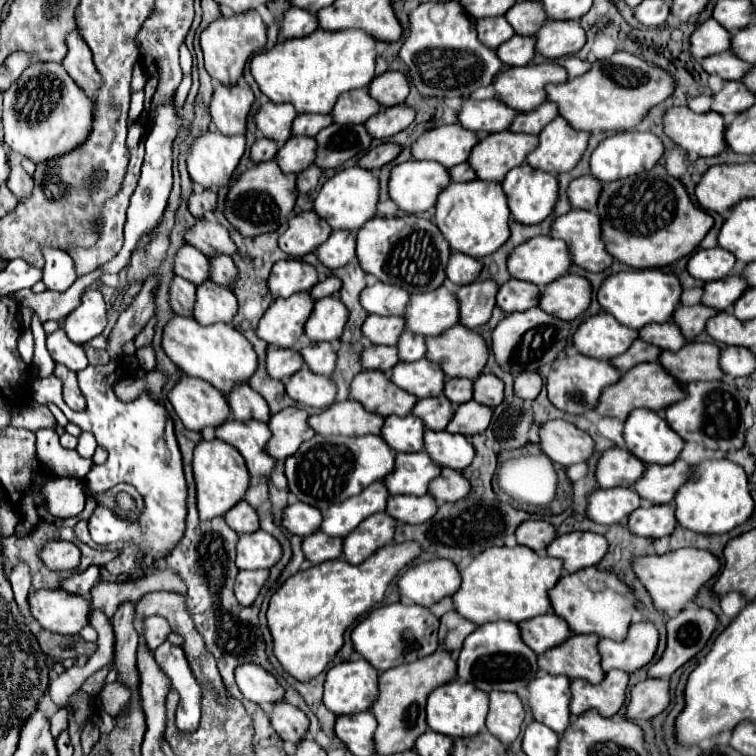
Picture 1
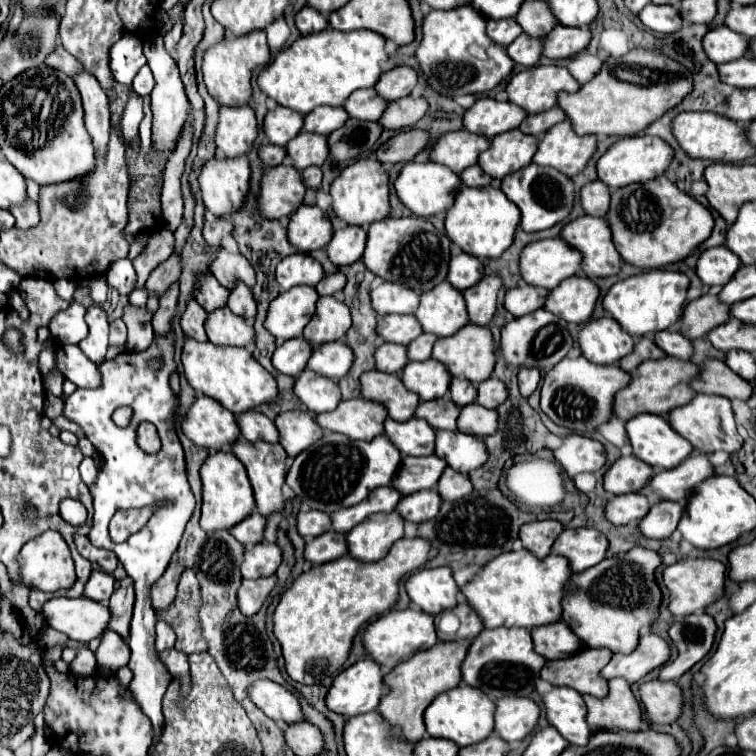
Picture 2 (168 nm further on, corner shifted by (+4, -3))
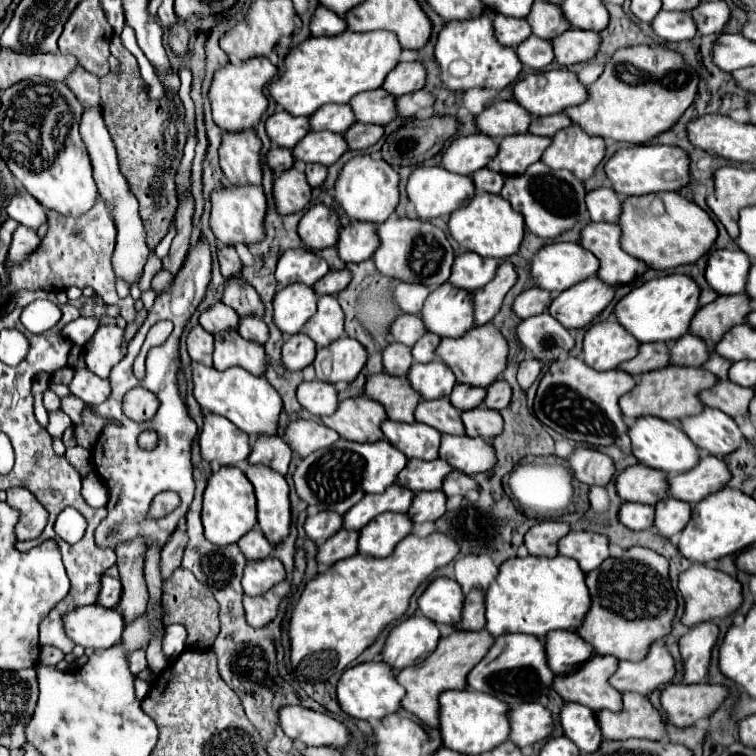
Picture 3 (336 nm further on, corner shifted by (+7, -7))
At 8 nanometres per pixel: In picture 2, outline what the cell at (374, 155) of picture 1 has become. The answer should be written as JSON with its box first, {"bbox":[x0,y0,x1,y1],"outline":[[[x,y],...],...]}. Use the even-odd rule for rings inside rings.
{"bbox":[377,128,429,164],"outline":[[[405,128],[397,132],[393,138],[389,138],[383,146],[379,146],[377,160],[383,164],[395,164],[395,162],[411,162],[421,150],[425,150],[429,144],[429,132],[421,128]]]}

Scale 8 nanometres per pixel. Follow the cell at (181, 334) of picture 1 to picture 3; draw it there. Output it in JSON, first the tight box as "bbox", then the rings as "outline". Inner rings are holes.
{"bbox":[192,362,282,438],"outline":[[[192,362],[192,382],[194,398],[198,400],[202,410],[226,416],[252,438],[258,434],[276,434],[278,414],[282,412],[282,400],[278,392],[270,386],[270,382],[264,380],[264,376],[254,376],[238,366],[218,372],[216,368]]]}

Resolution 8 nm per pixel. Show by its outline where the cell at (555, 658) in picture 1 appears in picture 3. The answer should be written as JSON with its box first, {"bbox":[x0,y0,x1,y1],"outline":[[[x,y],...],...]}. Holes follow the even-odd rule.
{"bbox":[552,656,622,712],"outline":[[[594,656],[586,664],[582,664],[578,668],[578,672],[570,672],[566,676],[556,676],[552,690],[566,702],[578,702],[578,704],[584,704],[592,710],[606,708],[612,712],[620,712],[622,710],[622,696],[616,688],[612,688],[608,684],[608,678],[614,674],[616,668],[618,668],[618,660],[614,656]]]}

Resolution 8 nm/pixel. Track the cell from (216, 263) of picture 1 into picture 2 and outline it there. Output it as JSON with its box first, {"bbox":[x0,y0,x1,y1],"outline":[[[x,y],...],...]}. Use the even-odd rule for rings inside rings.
{"bbox":[227,284,257,320],"outline":[[[237,284],[237,288],[233,288],[227,306],[231,308],[233,314],[237,314],[245,320],[255,320],[257,302],[253,300],[253,294],[249,288],[245,288],[245,284]]]}

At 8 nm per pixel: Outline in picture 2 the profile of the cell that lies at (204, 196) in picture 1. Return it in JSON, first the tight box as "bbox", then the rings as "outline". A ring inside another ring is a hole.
{"bbox":[203,218,233,250],"outline":[[[207,218],[205,222],[205,228],[203,228],[203,236],[207,240],[207,244],[215,250],[221,248],[221,238],[223,236],[229,236],[233,230],[233,222],[229,218],[225,220],[213,220],[213,218]]]}

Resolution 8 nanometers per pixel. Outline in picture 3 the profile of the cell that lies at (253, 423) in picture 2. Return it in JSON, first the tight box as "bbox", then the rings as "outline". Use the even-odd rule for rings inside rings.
{"bbox":[248,436,292,474],"outline":[[[258,436],[252,444],[252,452],[248,456],[250,464],[266,464],[278,470],[280,474],[288,472],[288,464],[292,458],[292,450],[280,436]]]}

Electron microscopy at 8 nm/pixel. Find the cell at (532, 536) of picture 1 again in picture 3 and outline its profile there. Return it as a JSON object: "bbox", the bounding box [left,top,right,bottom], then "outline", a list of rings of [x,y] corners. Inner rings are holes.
{"bbox":[524,520,570,558],"outline":[[[556,520],[538,522],[526,532],[524,544],[532,556],[554,558],[558,556],[558,550],[556,550],[558,540],[568,532],[570,532],[570,526],[564,522],[556,522]]]}

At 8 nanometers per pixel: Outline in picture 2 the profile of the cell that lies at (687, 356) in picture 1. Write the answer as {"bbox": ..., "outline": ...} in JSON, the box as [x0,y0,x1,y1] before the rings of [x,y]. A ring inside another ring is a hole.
{"bbox":[691,360,753,400],"outline":[[[707,360],[701,368],[697,380],[693,380],[691,388],[701,394],[717,394],[729,400],[749,400],[753,394],[753,386],[747,380],[741,380],[733,370],[727,368],[721,360]]]}

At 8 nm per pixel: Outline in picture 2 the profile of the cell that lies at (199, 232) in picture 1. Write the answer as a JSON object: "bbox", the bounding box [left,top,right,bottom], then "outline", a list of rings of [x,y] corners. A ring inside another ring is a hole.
{"bbox":[211,248,255,290],"outline":[[[225,248],[217,250],[217,258],[211,262],[211,272],[221,286],[233,290],[237,282],[243,282],[247,288],[255,284],[255,270],[241,254],[231,254]]]}

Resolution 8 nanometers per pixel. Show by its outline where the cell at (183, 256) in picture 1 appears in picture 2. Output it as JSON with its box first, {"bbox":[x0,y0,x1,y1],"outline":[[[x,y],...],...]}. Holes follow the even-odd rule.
{"bbox":[195,274,229,312],"outline":[[[203,274],[199,278],[199,288],[195,294],[197,304],[201,304],[207,312],[215,312],[223,306],[227,306],[227,298],[229,298],[229,290],[223,288],[221,284],[217,284],[215,276],[211,274]]]}

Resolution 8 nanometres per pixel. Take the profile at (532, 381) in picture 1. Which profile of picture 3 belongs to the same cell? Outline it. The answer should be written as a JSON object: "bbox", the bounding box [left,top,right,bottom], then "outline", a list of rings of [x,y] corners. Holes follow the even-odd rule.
{"bbox":[518,356,542,392],"outline":[[[530,356],[520,364],[520,368],[518,368],[518,384],[520,384],[520,388],[522,388],[524,392],[526,392],[526,390],[532,386],[532,382],[538,378],[540,370],[542,370],[542,364],[540,364],[536,358],[530,358]]]}

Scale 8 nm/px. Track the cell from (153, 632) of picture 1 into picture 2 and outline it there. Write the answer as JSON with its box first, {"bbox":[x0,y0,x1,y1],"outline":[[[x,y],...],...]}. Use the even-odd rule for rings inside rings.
{"bbox":[155,622,177,652],"outline":[[[157,622],[157,640],[155,640],[155,648],[157,648],[157,652],[163,652],[163,650],[167,650],[167,648],[173,648],[175,646],[175,640],[177,640],[177,636],[175,636],[175,630],[173,630],[173,626],[169,626],[167,622]]]}

